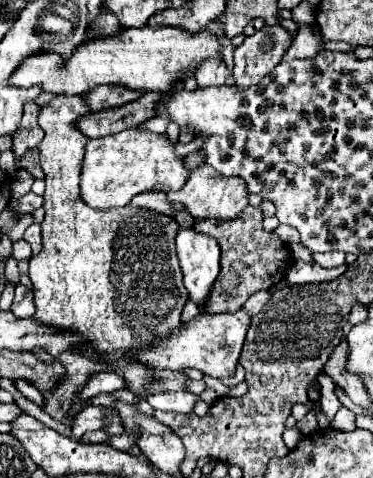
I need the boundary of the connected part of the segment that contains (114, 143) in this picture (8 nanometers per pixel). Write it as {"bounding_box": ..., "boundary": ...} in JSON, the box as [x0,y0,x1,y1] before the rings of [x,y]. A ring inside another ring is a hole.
{"bounding_box":[81,129,189,209],"boundary":[[[127,129],[115,135],[107,135],[101,139],[91,139],[85,149],[83,173],[81,173],[81,197],[93,209],[105,207],[121,207],[127,205],[135,195],[143,191],[179,191],[187,181],[189,171],[183,165],[183,157],[175,153],[175,145],[169,141],[167,133],[151,133],[151,131],[137,131]]]}

